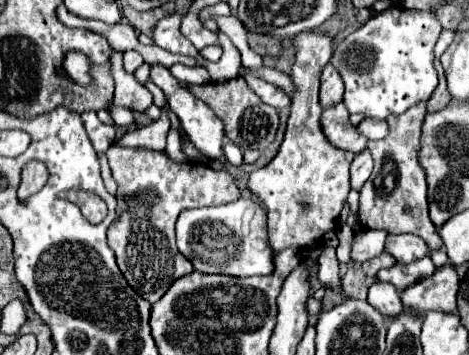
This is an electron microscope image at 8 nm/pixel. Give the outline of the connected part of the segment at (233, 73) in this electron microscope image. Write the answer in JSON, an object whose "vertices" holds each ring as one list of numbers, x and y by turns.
{"vertices":[[228,37,227,43,220,46,223,54,218,62,207,61,205,57,201,57,201,53,197,49,191,49,191,53,187,53,189,57,193,57,199,65,202,65,209,71,211,81,218,83,237,77,241,65,240,53]]}

